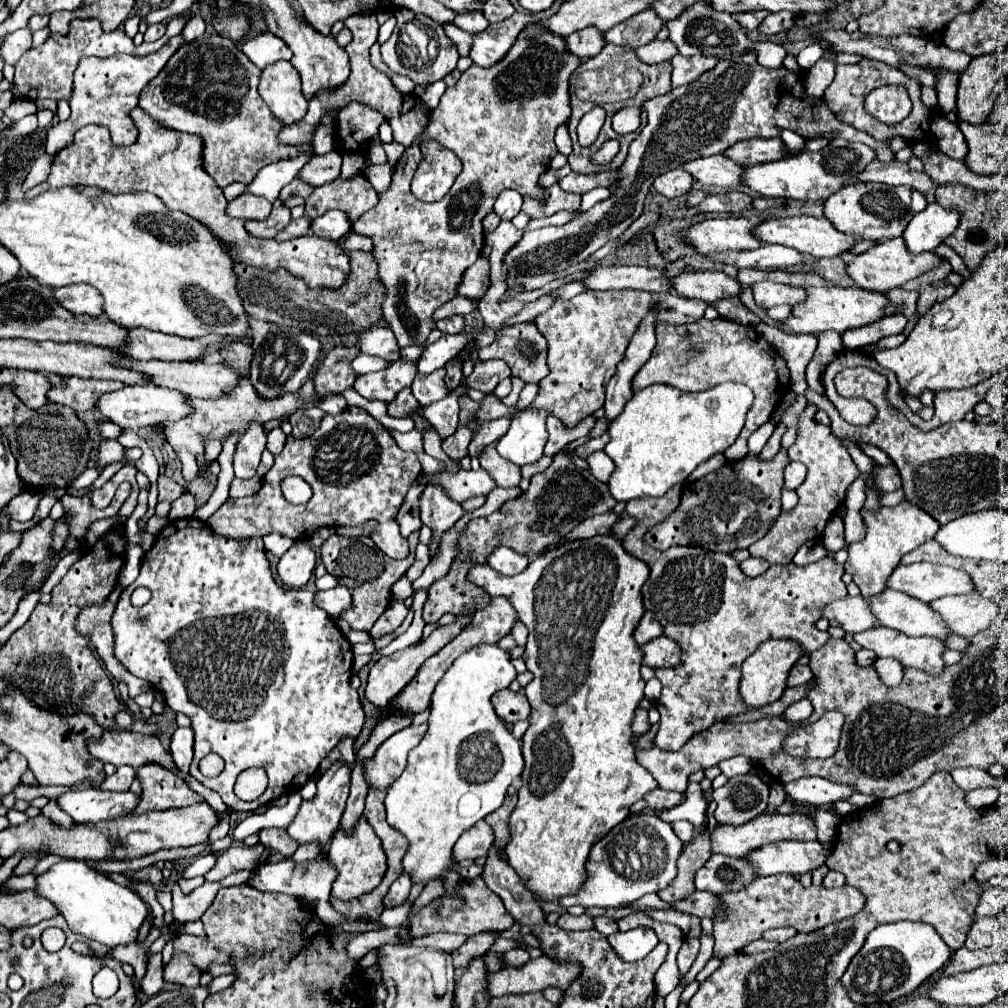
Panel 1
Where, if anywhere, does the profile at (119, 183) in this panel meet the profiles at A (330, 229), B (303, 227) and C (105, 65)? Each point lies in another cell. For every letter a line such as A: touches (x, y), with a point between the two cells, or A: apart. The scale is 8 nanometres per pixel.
A: touches (328, 238)
B: touches (291, 238)
C: touches (109, 132)

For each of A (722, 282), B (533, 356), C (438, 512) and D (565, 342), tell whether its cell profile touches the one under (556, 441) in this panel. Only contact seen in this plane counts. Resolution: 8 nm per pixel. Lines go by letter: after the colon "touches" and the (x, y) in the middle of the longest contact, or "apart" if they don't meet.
A: apart
B: apart
C: apart
D: touches (564, 424)

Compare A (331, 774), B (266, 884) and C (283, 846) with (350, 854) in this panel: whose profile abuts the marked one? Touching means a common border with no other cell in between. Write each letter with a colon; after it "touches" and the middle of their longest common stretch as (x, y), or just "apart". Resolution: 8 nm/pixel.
A: touches (331, 838)
B: touches (336, 871)
C: apart

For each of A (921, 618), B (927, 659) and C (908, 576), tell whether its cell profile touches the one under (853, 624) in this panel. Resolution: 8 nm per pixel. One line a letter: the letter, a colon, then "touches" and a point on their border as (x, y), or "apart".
A: touches (870, 611)
B: touches (865, 630)
C: apart

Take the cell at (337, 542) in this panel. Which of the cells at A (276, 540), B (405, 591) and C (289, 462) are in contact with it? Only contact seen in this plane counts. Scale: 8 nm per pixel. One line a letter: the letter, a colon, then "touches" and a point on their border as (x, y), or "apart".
A: apart
B: touches (395, 584)
C: touches (387, 554)

